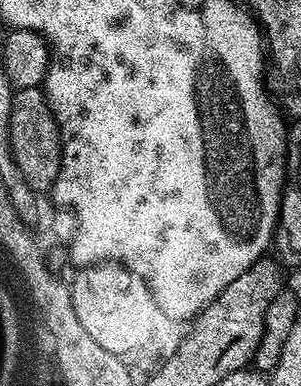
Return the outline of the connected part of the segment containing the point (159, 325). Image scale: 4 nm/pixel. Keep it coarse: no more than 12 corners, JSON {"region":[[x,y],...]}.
{"region":[[114,263],[70,283],[78,321],[106,351],[169,357],[184,327]]}

